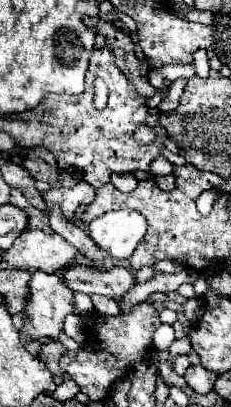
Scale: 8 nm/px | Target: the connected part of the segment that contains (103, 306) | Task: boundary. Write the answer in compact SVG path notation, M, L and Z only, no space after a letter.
M92 295L92 303L94 303L94 309L98 309L98 313L120 315L120 303L114 299L108 299L102 295Z

